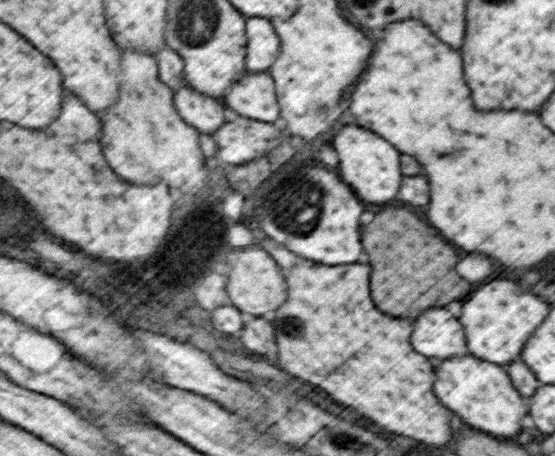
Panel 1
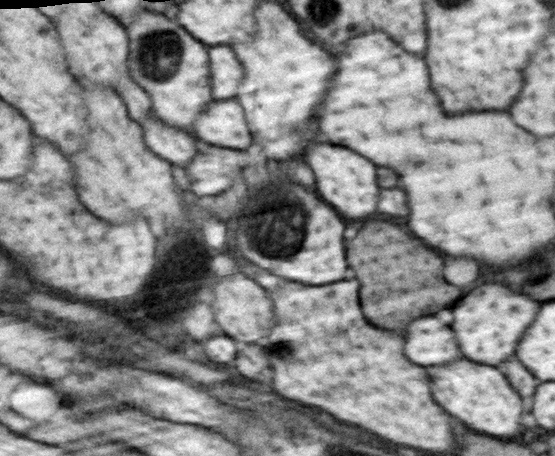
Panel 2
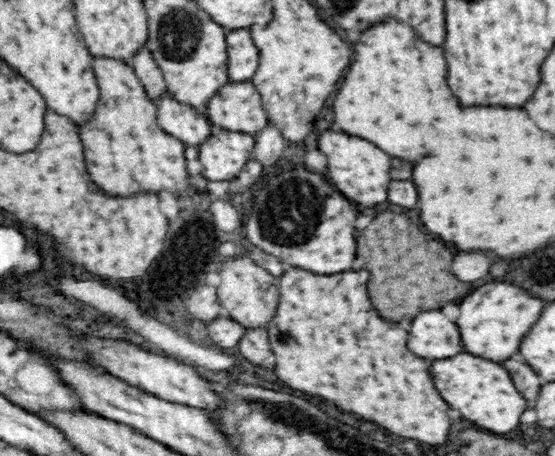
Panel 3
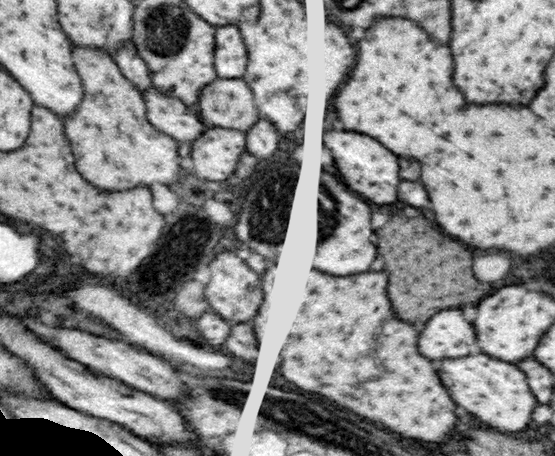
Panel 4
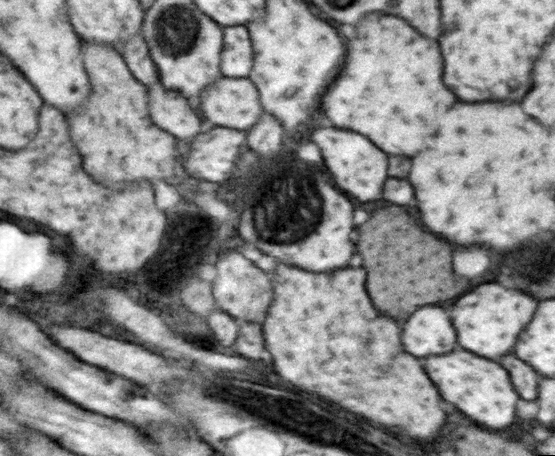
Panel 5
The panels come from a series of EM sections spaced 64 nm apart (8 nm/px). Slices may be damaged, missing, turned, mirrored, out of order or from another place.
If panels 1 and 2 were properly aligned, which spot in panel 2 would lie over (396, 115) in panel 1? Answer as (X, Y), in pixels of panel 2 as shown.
(368, 129)

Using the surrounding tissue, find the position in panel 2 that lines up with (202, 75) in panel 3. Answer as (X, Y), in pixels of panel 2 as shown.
(183, 91)

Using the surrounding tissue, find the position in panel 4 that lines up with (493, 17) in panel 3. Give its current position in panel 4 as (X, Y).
(502, 18)

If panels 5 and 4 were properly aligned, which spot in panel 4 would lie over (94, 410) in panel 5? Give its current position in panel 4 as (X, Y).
(80, 408)

